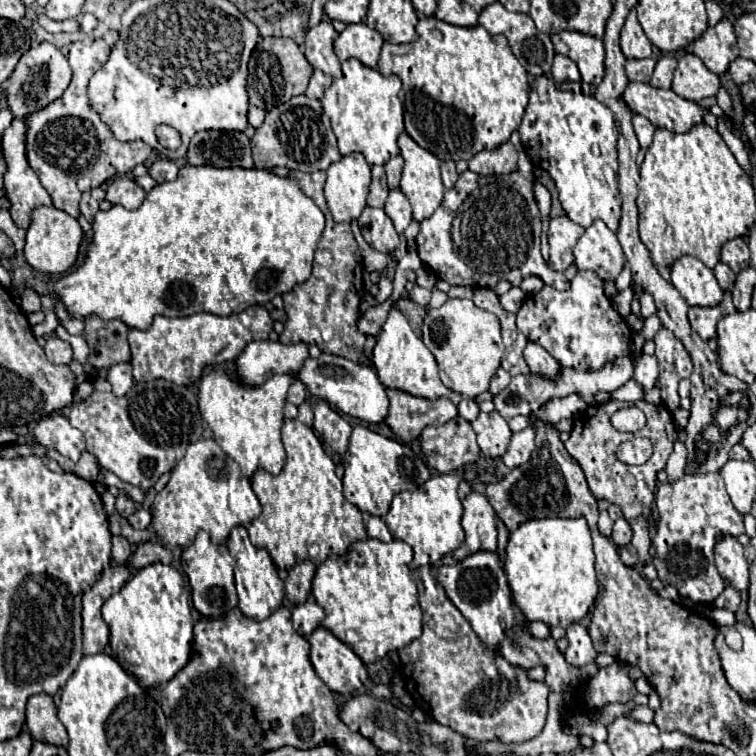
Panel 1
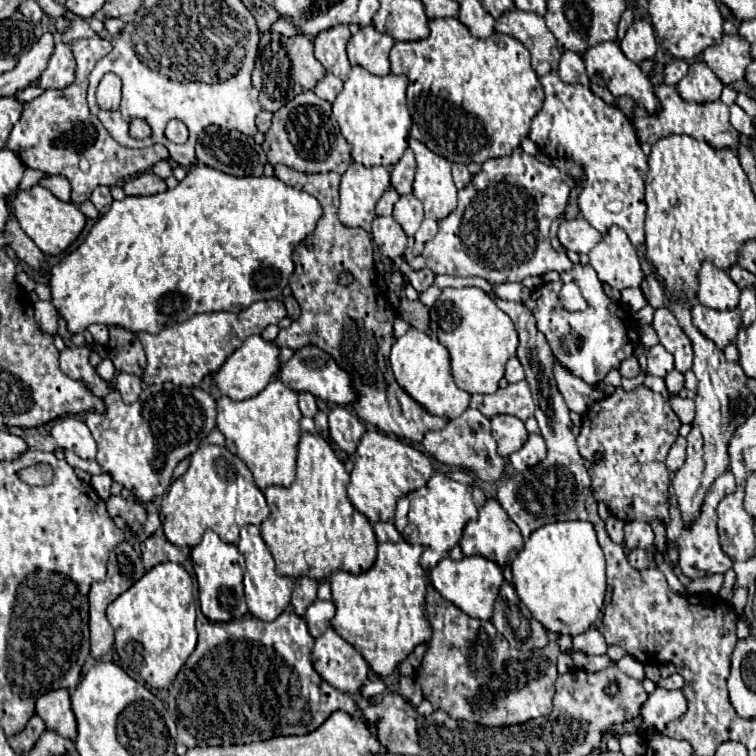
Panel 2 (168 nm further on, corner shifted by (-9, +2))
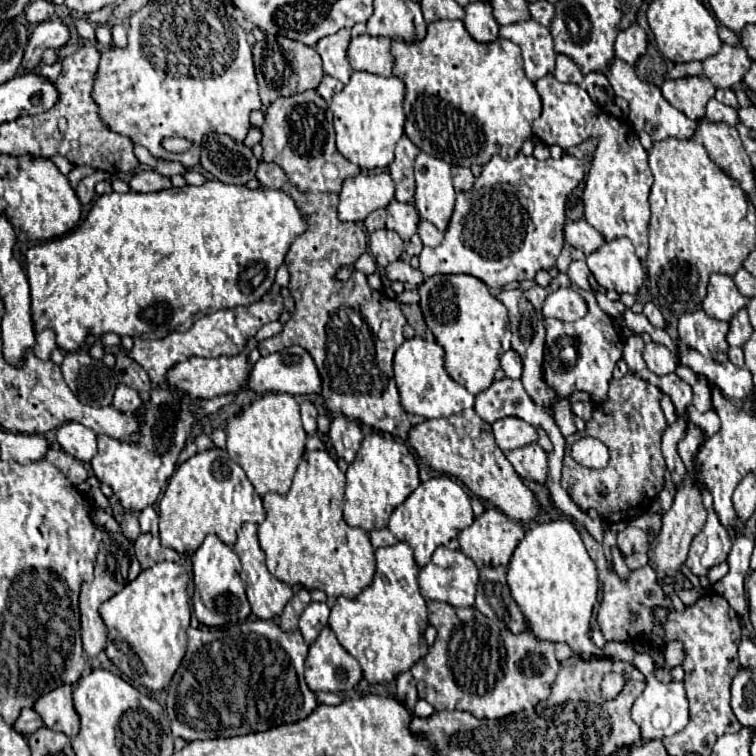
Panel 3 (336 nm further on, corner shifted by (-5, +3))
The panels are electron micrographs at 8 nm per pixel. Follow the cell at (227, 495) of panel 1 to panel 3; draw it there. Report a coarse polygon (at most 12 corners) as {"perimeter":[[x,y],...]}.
{"perimeter":[[222,448],[178,466],[158,504],[160,542],[192,554],[266,518]]}

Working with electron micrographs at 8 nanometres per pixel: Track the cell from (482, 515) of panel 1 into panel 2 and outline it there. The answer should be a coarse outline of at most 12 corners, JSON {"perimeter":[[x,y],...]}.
{"perimeter":[[488,499],[464,527],[464,555],[510,565],[524,549],[520,529]]}

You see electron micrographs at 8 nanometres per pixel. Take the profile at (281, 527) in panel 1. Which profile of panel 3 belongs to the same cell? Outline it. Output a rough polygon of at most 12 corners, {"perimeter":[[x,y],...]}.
{"perimeter":[[304,450],[258,526],[278,580],[356,598],[376,572],[346,478]]}

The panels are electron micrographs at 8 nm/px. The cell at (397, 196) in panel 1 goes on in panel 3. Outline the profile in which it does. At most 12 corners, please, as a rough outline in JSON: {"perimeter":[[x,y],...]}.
{"perimeter":[[392,200],[386,208],[386,228],[404,244],[416,232],[418,212],[408,202]]}

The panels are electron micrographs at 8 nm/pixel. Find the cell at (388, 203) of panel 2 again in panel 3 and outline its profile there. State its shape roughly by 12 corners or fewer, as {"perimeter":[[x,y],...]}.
{"perimeter":[[374,210],[366,220],[364,226],[368,232],[376,228],[384,228],[386,210]]}

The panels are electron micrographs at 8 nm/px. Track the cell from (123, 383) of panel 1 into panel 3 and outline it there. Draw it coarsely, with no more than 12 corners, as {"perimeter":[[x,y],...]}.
{"perimeter":[[126,384],[116,388],[114,408],[134,414],[142,400],[134,388]]}

